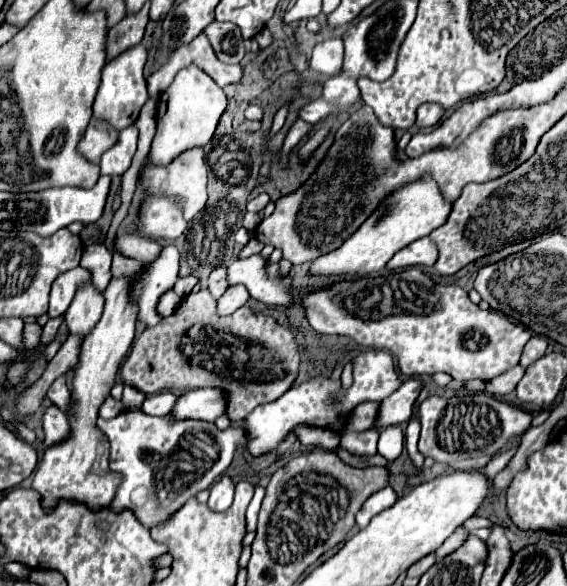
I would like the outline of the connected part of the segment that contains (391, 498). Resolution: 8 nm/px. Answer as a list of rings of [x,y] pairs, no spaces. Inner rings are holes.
[[[385,487],[381,491],[377,491],[375,495],[371,495],[365,503],[363,509],[357,513],[357,525],[363,529],[377,513],[385,511],[387,507],[391,507],[397,501],[397,493],[391,487]]]

